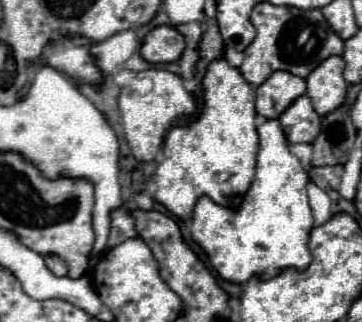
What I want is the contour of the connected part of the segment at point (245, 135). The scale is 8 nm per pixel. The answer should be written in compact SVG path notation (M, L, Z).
M216 59L210 63L202 87L204 109L200 117L190 127L174 127L168 131L164 161L154 173L158 187L154 199L182 221L190 217L202 195L218 205L236 209L250 189L256 169L258 133L254 125L256 95L252 85L226 59Z

